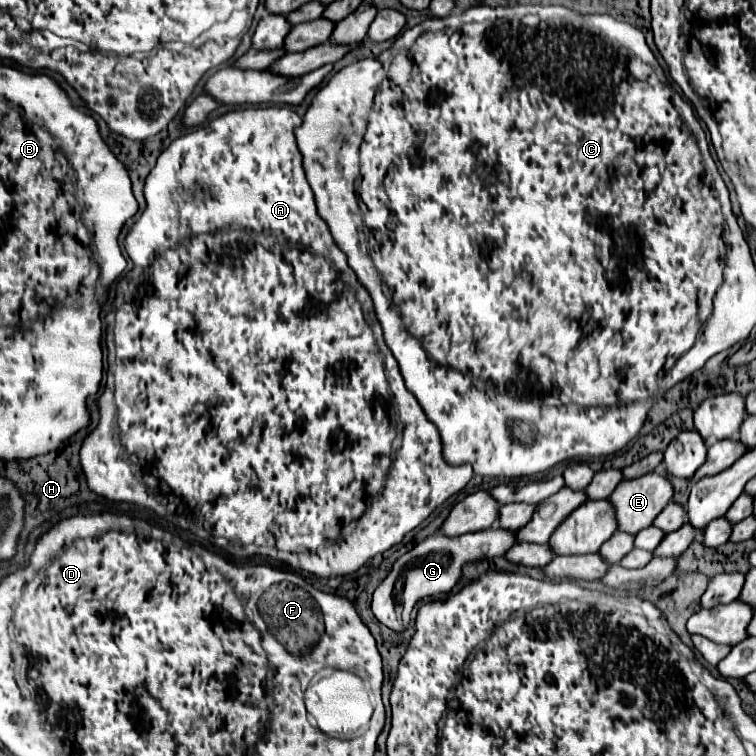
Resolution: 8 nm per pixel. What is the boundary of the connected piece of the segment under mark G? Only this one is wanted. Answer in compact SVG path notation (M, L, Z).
M491 526L491 530L461 534L455 538L447 538L445 534L433 534L403 554L395 564L387 578L379 584L373 594L371 610L375 618L391 630L401 632L411 618L415 604L423 596L439 596L449 592L457 580L461 578L461 566L465 562L475 562L481 558L493 558L505 554L513 544L517 544L513 530L503 530L499 526Z

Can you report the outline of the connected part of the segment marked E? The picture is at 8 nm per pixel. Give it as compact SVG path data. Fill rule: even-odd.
M657 472L635 480L623 480L609 496L617 510L619 530L637 534L639 530L651 526L655 516L659 516L659 512L673 500L673 494L673 484Z

